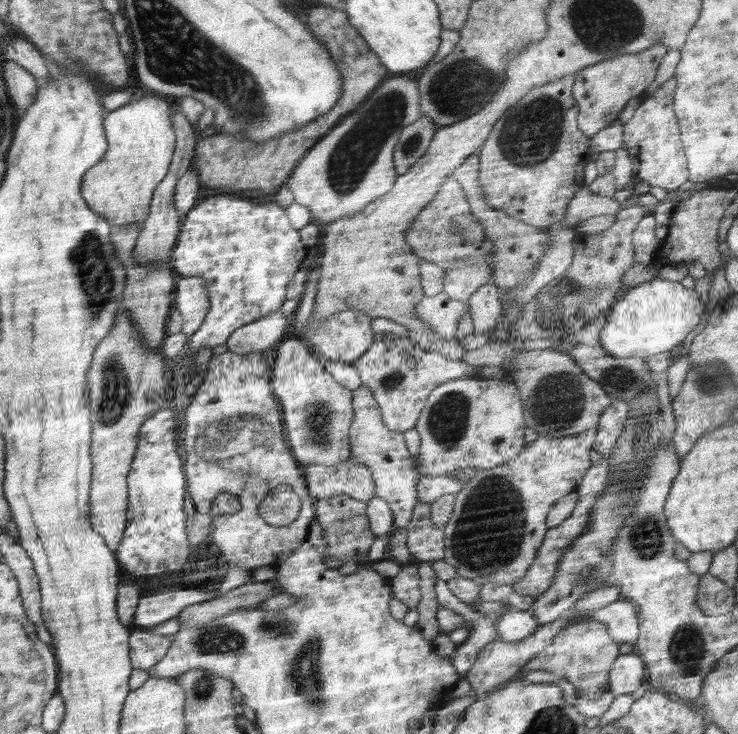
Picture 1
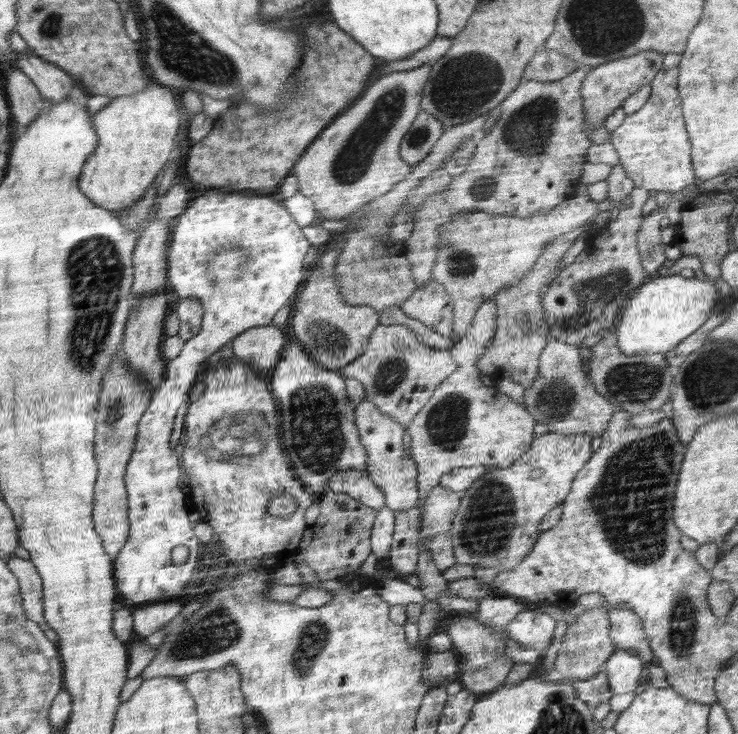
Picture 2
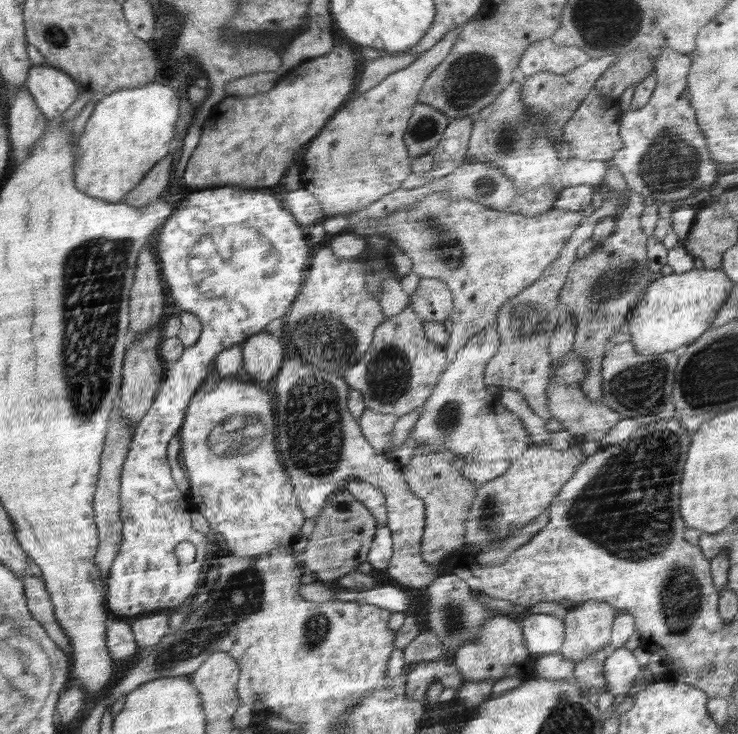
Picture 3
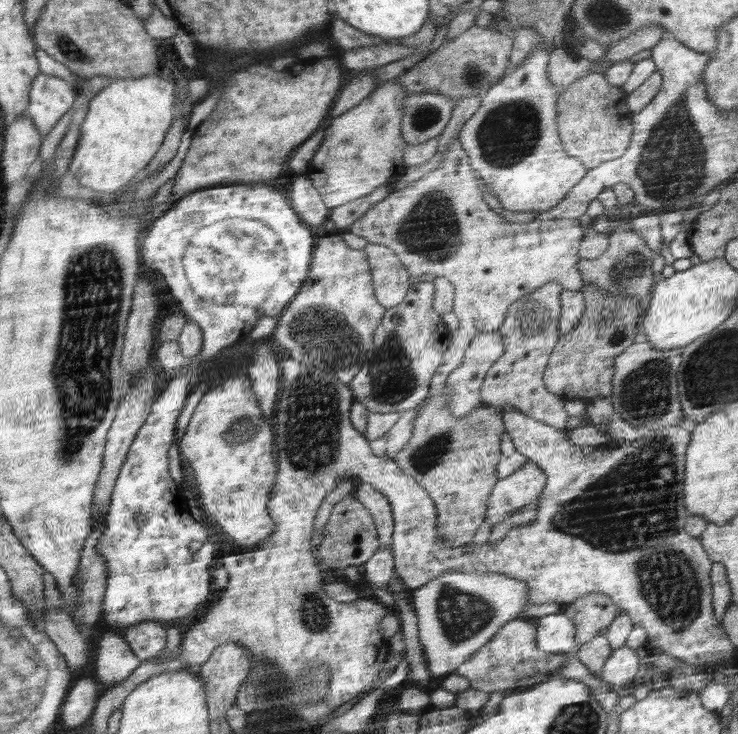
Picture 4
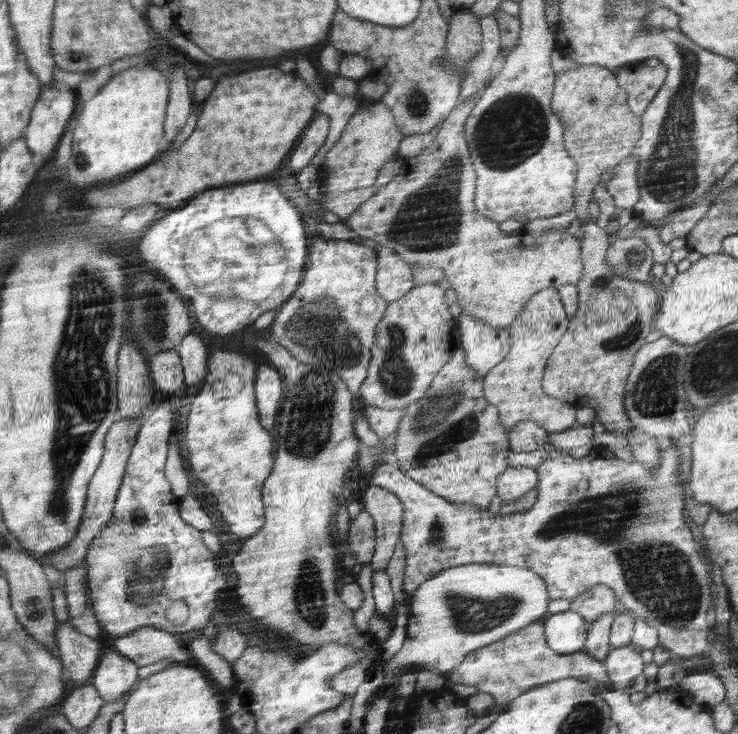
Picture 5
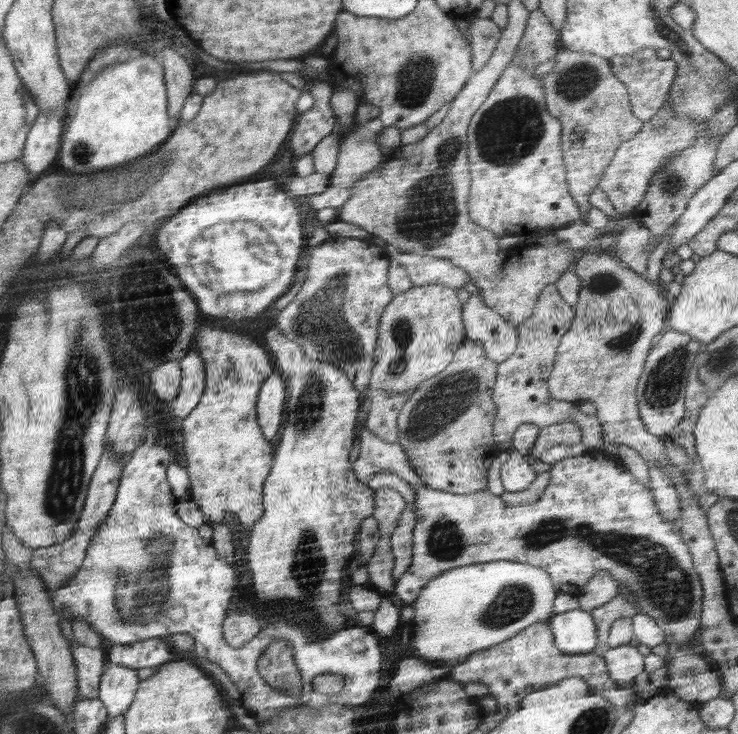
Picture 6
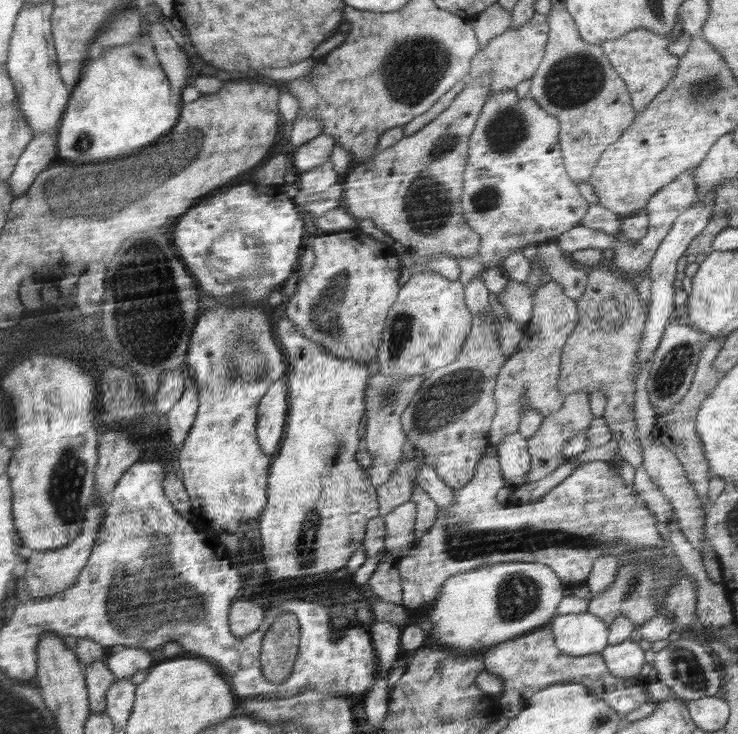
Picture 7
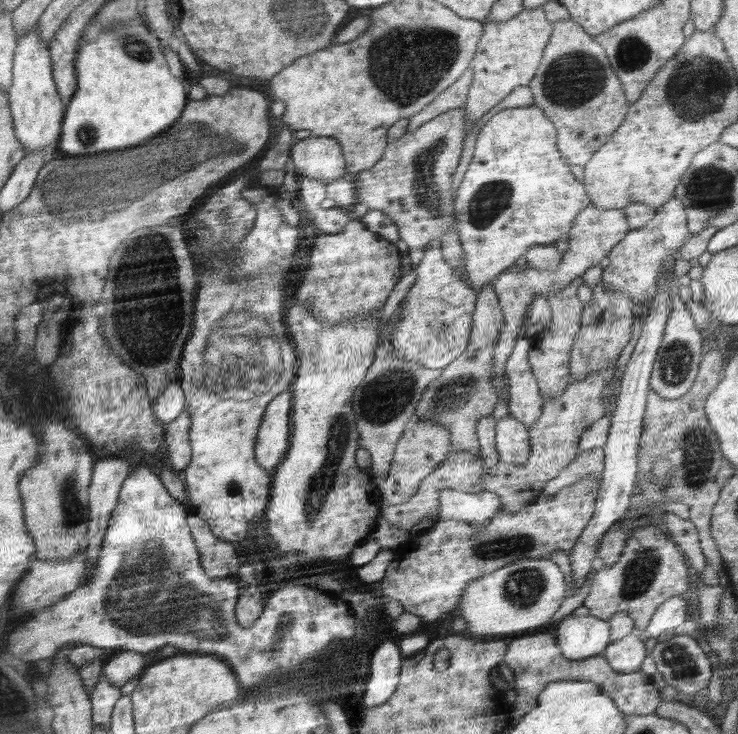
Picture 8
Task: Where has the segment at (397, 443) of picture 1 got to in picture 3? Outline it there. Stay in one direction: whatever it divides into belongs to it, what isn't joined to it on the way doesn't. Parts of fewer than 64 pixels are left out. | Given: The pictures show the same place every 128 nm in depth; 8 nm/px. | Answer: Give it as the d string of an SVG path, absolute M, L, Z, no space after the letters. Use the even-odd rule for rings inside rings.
M366 409L357 422L362 428L364 438L379 455L390 454L390 433L398 421L395 414L382 414Z

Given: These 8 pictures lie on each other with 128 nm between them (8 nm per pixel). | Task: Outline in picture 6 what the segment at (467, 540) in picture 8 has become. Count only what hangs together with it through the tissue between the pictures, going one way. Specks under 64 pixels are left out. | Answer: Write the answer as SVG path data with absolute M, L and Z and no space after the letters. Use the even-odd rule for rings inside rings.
M607 455L606 460L594 458L594 456L580 456L571 457L561 462L555 463L547 472L549 472L550 484L544 490L544 494L534 504L508 506L501 496L494 496L490 491L482 491L482 493L473 493L468 495L450 494L432 488L422 488L422 486L414 486L416 496L412 505L408 508L415 514L416 524L414 530L414 557L411 561L411 566L408 567L407 572L402 577L397 579L395 584L395 592L401 600L409 604L414 604L420 596L422 590L426 588L428 581L434 580L439 574L446 573L447 570L460 568L460 566L470 566L474 564L484 564L493 561L512 561L530 564L531 566L541 567L551 575L551 581L555 583L555 589L562 594L570 594L572 596L579 596L583 593L585 587L596 577L601 570L609 572L610 576L618 583L626 585L629 594L637 602L640 612L653 618L662 630L665 632L666 643L686 644L692 640L694 630L698 630L701 626L700 612L703 612L702 604L702 584L698 578L698 572L695 570L694 559L691 557L690 550L687 543L684 542L683 536L679 530L677 523L673 523L665 519L660 514L658 504L655 502L654 492L652 492L644 484L640 484L636 477L623 466L619 459Z

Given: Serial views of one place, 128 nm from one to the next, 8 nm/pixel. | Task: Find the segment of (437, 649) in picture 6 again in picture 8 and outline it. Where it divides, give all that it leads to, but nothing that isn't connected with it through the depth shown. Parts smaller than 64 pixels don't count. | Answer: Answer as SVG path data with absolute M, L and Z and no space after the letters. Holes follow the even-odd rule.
M524 558L494 572L475 578L469 585L465 586L452 614L456 613L457 610L466 622L465 634L474 638L490 640L504 638L504 636L517 637L525 634L530 628L536 629L550 622L552 616L562 606L567 592L567 581L564 578L563 571L559 569L559 564L550 559Z

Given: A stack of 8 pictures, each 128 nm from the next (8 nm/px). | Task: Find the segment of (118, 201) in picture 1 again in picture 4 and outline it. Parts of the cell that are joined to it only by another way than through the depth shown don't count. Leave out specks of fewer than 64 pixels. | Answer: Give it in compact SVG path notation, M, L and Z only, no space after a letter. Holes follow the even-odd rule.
M160 74L149 75L140 79L118 79L108 88L104 88L91 98L89 109L82 124L79 126L79 139L72 157L71 172L79 179L82 186L92 188L99 195L115 192L122 188L131 178L140 172L159 152L162 140L165 140L174 114L174 86L172 82L162 80Z

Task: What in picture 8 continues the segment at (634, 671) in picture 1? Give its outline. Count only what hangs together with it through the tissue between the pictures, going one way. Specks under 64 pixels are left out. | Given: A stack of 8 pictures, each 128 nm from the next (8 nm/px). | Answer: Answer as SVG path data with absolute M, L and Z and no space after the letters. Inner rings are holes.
M630 633L616 642L611 642L602 655L607 658L612 670L620 673L634 672L638 671L642 660L646 658L646 648L636 634Z

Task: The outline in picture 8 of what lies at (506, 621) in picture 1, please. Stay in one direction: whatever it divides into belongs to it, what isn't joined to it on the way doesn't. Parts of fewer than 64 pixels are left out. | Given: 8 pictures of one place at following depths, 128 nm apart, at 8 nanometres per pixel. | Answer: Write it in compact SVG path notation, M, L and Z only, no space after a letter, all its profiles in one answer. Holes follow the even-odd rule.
M590 614L565 617L554 635L563 657L572 660L600 655L611 643L609 621Z

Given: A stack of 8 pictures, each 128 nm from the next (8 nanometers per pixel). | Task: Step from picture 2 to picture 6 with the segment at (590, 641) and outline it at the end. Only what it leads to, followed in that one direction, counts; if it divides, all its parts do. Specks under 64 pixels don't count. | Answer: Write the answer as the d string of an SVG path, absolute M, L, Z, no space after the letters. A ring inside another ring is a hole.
M601 570L596 577L585 587L579 595L579 607L592 612L594 609L606 604L618 594L618 583L610 576L609 572Z

